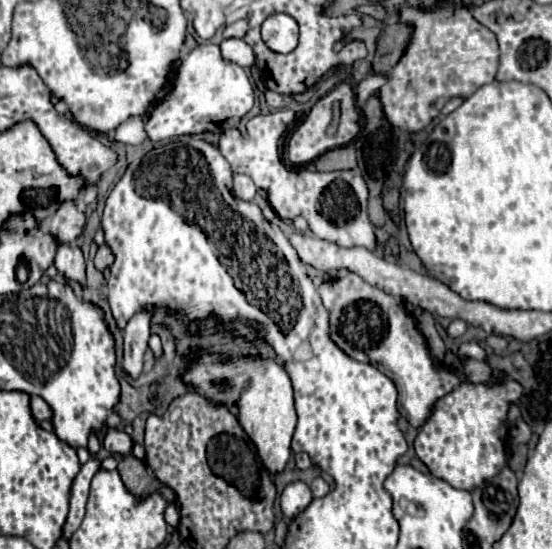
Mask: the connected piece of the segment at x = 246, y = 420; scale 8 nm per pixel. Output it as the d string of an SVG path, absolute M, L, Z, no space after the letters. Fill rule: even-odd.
M204 353L198 363L192 363L190 369L184 373L186 383L196 387L200 395L222 403L222 405L236 405L238 419L244 427L246 435L256 445L258 457L262 465L272 473L282 473L286 461L290 459L290 441L296 427L296 411L294 411L294 397L292 397L292 383L284 371L284 365L278 361L264 361L252 357L240 357L230 363L220 363L216 355ZM216 381L224 381L226 385L214 385Z

